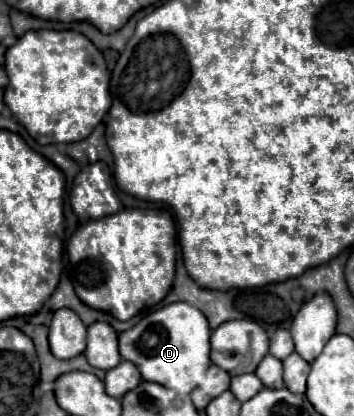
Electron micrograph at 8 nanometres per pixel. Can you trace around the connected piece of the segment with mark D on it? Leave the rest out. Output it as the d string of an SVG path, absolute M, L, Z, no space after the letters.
M170 303L120 333L120 353L140 369L144 381L166 385L178 393L192 393L210 367L210 333L206 315L200 309L186 303Z

